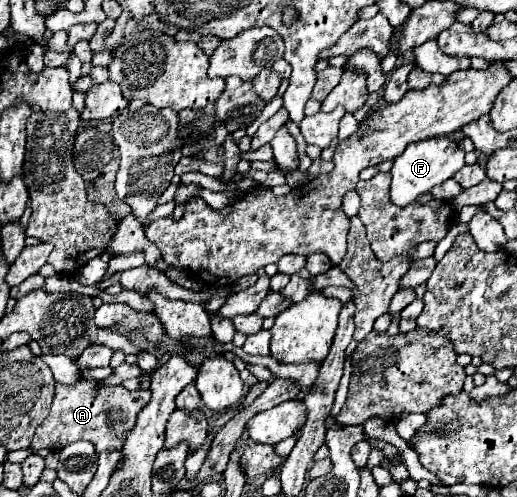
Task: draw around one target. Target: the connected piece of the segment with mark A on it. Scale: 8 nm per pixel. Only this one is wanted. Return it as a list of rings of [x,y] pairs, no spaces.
[[[79,378],[71,386],[55,384],[55,398],[49,416],[37,428],[31,446],[35,450],[41,448],[61,450],[71,442],[89,440],[93,442],[97,454],[107,450],[121,450],[129,432],[133,430],[137,414],[147,402],[149,402],[149,390],[129,392],[123,386],[103,386],[101,382],[87,378]]]

